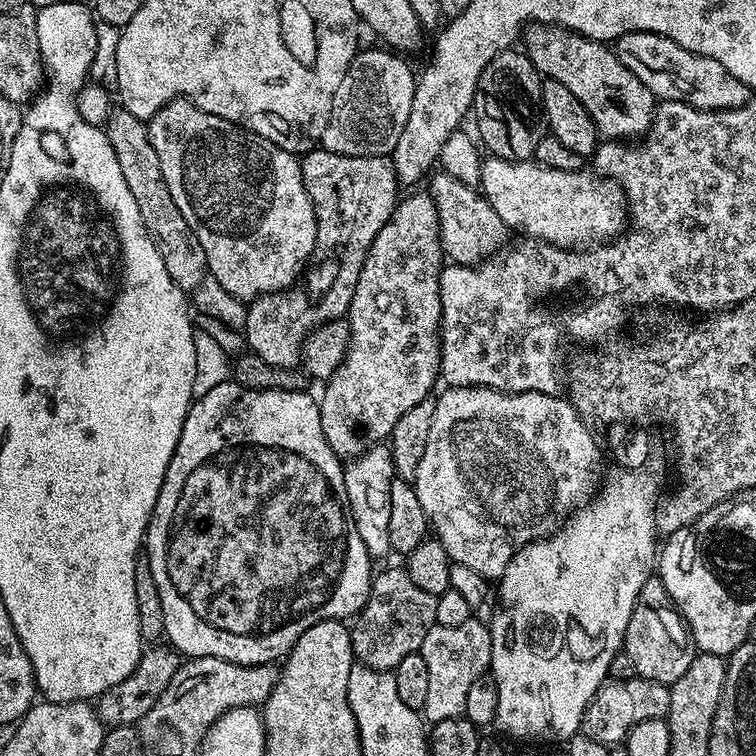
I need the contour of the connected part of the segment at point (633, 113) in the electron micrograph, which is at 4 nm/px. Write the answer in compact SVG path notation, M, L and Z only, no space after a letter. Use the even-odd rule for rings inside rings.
M529 23L522 33L522 48L541 77L562 82L586 106L601 137L628 142L648 131L658 98L618 62L615 51L607 43L580 36L557 24Z

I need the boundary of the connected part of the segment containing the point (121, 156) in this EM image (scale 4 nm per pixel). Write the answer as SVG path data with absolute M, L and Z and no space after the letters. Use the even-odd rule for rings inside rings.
M120 106L108 115L106 131L114 152L118 154L118 166L126 178L126 186L130 186L130 194L134 194L138 214L142 214L142 222L158 254L162 254L162 262L166 262L166 274L174 278L182 291L192 294L209 275L206 250L202 250L202 246L193 238L186 218L182 218L182 210L178 210L178 202L174 202L162 178L162 166L158 166L158 154L154 154L154 146L150 146L147 123L134 118L134 114Z

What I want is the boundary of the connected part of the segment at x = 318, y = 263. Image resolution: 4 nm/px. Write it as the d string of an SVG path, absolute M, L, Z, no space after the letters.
M320 146L300 160L300 169L306 194L310 194L310 202L316 215L316 241L310 261L311 267L307 269L299 286L291 290L272 292L268 296L260 296L251 301L247 305L248 313L243 329L251 355L279 368L296 368L301 363L300 350L304 346L305 338L314 329L331 320L343 320L347 317L348 307L354 298L354 286L358 286L358 274L362 274L362 266L366 262L366 254L374 238L378 238L378 230L382 230L390 214L394 214L398 203L396 191L401 191L402 188L400 181L396 179L396 165L393 164L391 155L343 156L328 152Z

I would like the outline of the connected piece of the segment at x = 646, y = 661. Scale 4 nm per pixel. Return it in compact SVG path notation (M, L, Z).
M649 578L638 594L638 602L630 614L630 626L626 626L624 647L626 654L634 661L638 676L671 685L686 674L694 655L692 636L680 616L680 609L672 603L666 586L658 578Z

